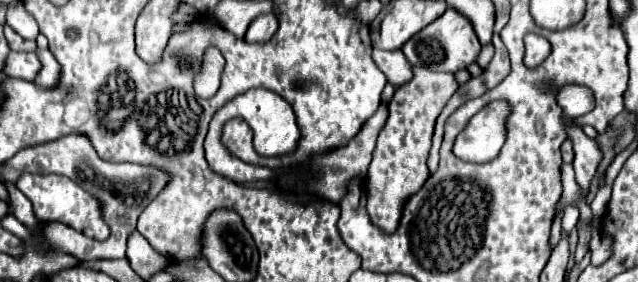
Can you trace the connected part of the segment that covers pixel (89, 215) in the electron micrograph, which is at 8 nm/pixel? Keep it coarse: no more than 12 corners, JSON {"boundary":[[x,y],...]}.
{"boundary":[[24,173],[16,187],[40,221],[90,239],[110,235],[101,202],[60,175]]}

